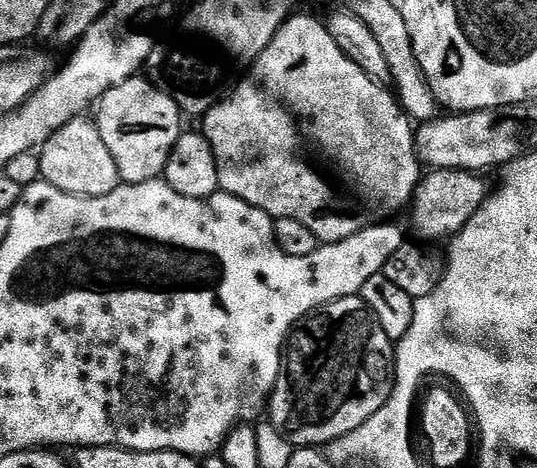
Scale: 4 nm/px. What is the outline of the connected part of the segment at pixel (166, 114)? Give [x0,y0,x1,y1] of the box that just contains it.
[94,76,182,184]

